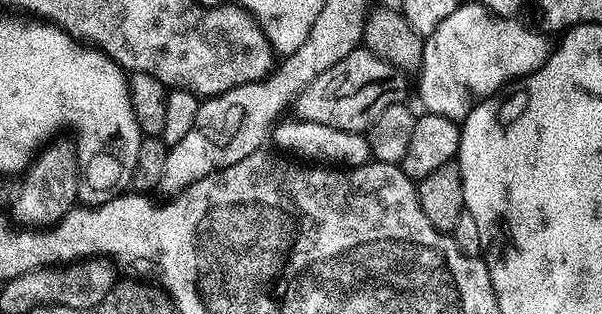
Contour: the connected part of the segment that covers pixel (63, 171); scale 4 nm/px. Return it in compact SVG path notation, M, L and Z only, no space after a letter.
M73 140L54 141L43 144L34 154L34 160L26 166L22 181L22 200L16 210L26 223L53 223L63 217L69 209L75 208L79 200L80 174L78 172L78 151Z

